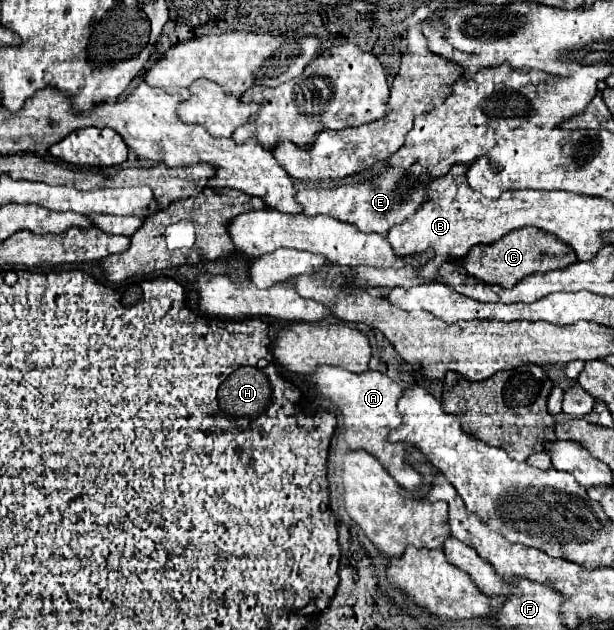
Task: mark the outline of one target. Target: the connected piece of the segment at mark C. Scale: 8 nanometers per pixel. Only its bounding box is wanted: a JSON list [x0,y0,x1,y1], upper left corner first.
[454,227,576,289]

